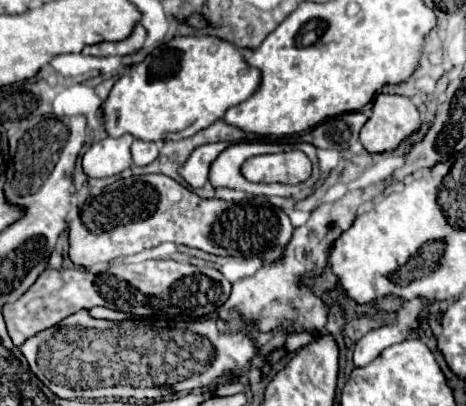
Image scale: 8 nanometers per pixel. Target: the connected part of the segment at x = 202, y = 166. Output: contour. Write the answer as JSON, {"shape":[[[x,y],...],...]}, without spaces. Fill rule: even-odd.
{"shape":[[[207,143],[201,145],[197,149],[193,149],[193,153],[189,155],[189,159],[181,165],[179,173],[181,177],[191,185],[191,187],[203,187],[209,175],[209,165],[213,163],[213,159],[227,149],[229,143]]]}

